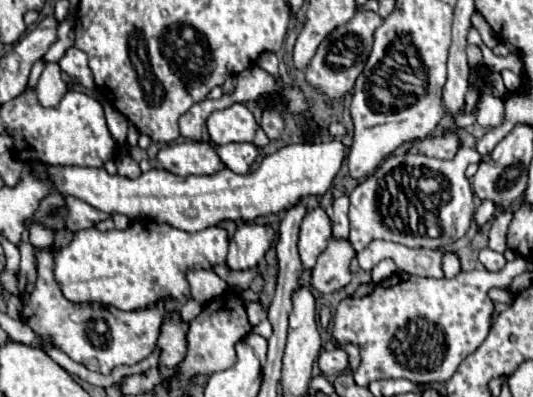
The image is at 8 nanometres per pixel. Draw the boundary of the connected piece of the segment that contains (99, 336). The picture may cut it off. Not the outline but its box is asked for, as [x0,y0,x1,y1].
[21,222,165,374]

